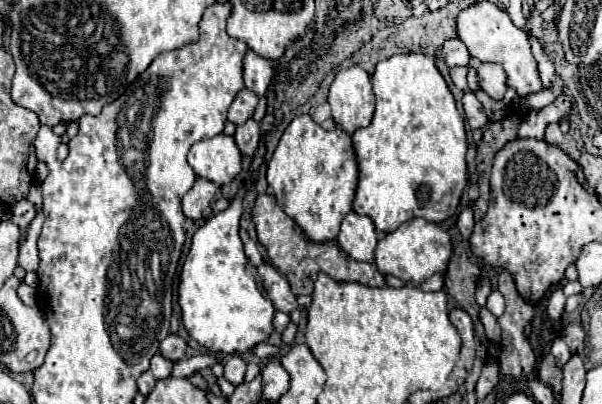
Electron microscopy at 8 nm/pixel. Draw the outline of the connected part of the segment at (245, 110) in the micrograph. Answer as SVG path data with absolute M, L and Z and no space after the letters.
M242 89L242 91L236 95L234 103L230 105L228 121L234 123L234 125L246 123L246 121L252 117L252 113L254 113L256 103L258 103L258 95L254 95L250 89Z

